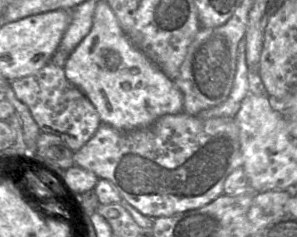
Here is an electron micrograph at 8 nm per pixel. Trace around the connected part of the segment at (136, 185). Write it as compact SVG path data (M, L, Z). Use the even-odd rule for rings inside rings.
M185 112L165 114L152 124L132 130L116 129L101 123L91 139L74 152L76 166L110 181L121 199L152 219L202 207L223 194L227 176L242 166L240 133L234 117L202 119Z

